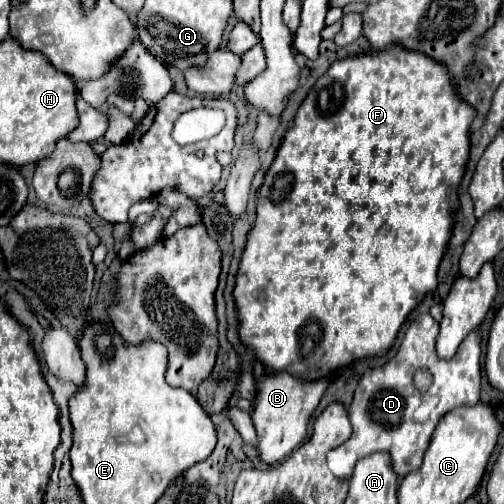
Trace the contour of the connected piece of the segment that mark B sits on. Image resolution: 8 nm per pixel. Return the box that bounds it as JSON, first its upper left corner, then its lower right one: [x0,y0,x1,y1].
[252,372,328,464]

